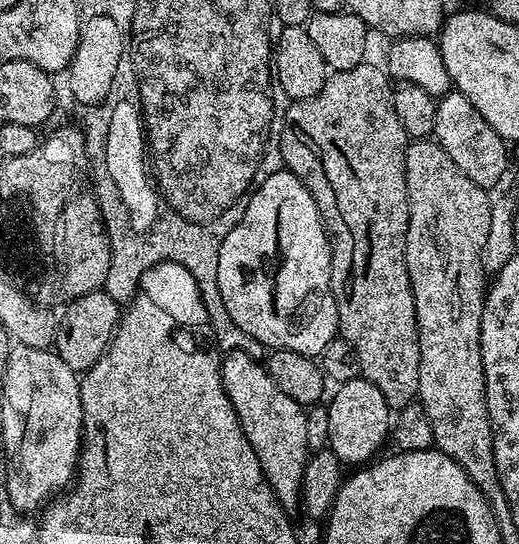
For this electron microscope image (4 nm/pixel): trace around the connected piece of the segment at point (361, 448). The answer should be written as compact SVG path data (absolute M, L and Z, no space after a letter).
M355 377L352 381L346 381L335 386L336 394L332 401L327 402L328 414L330 415L330 431L328 432L327 448L332 449L334 455L343 462L345 466L360 467L371 462L381 452L384 441L390 437L390 410L386 399L382 399L382 391L374 387L374 383L365 381L363 377Z

